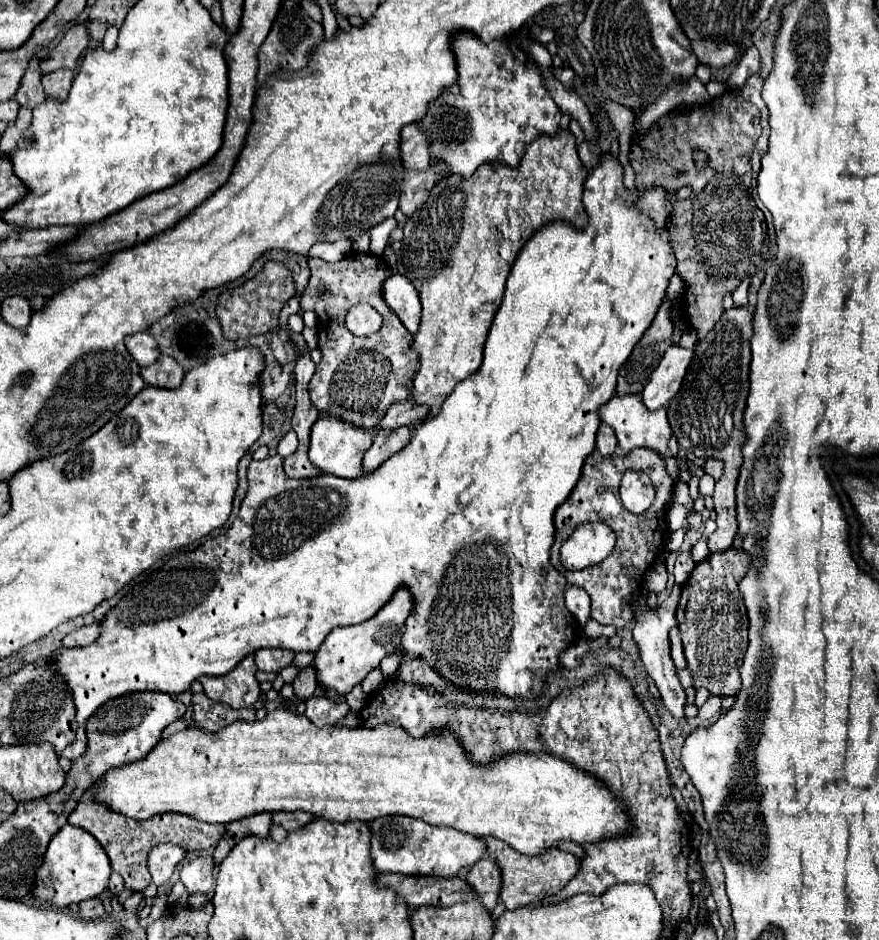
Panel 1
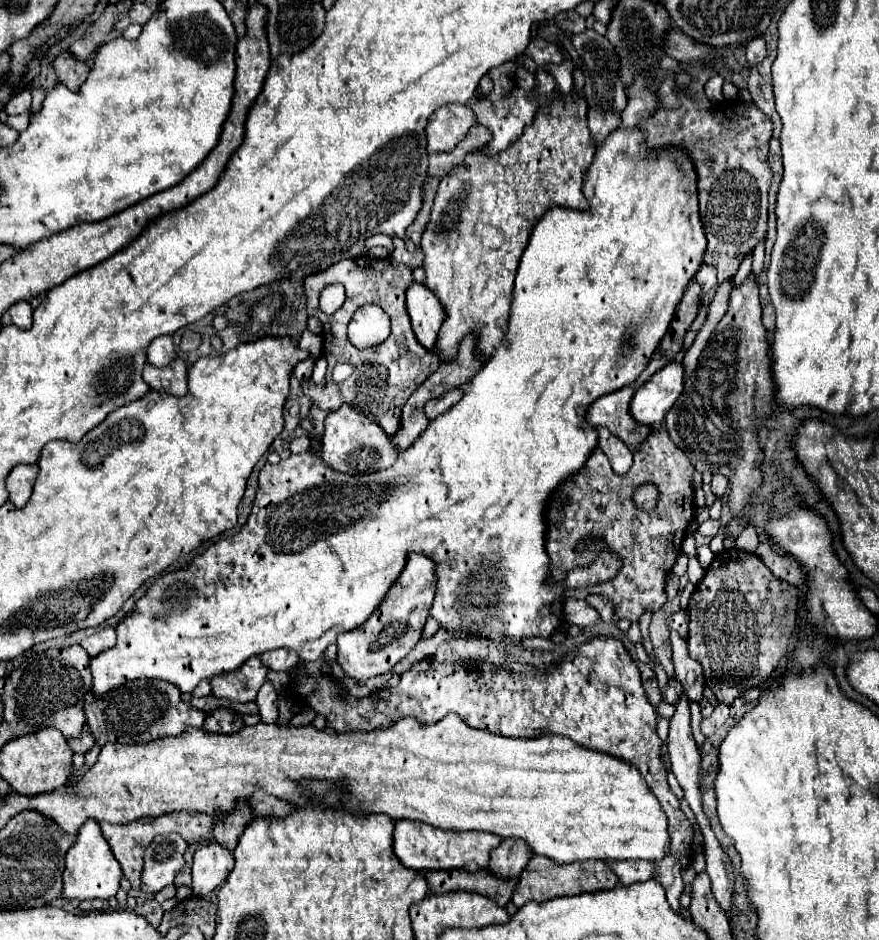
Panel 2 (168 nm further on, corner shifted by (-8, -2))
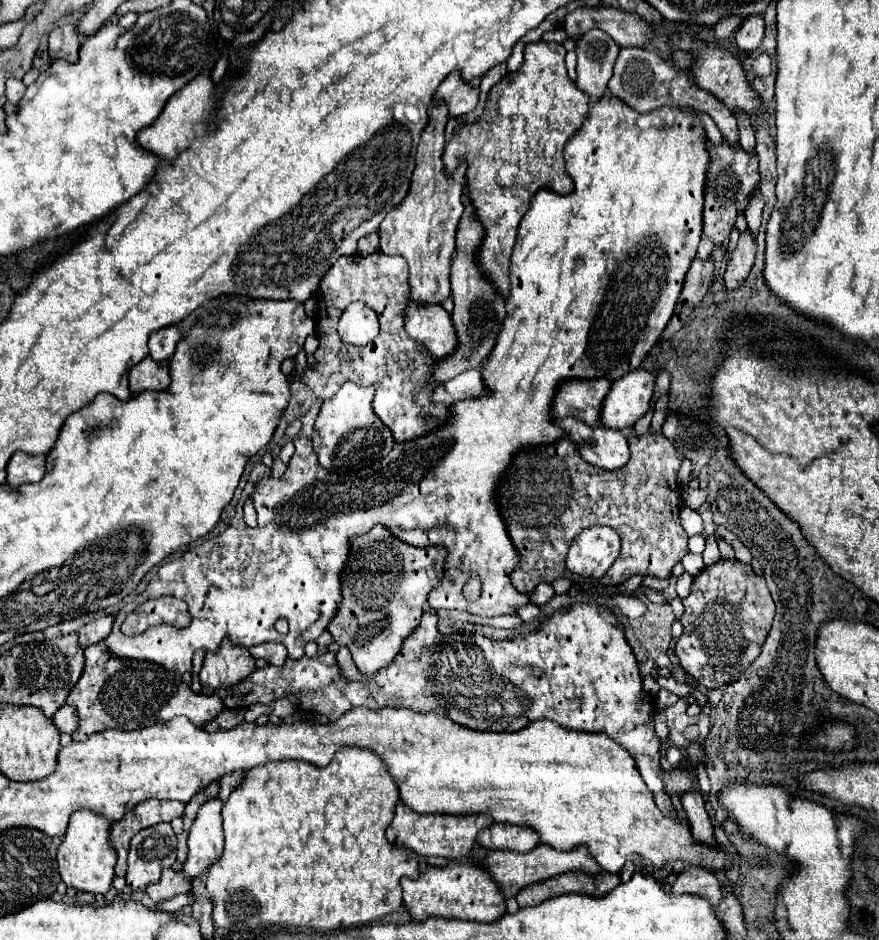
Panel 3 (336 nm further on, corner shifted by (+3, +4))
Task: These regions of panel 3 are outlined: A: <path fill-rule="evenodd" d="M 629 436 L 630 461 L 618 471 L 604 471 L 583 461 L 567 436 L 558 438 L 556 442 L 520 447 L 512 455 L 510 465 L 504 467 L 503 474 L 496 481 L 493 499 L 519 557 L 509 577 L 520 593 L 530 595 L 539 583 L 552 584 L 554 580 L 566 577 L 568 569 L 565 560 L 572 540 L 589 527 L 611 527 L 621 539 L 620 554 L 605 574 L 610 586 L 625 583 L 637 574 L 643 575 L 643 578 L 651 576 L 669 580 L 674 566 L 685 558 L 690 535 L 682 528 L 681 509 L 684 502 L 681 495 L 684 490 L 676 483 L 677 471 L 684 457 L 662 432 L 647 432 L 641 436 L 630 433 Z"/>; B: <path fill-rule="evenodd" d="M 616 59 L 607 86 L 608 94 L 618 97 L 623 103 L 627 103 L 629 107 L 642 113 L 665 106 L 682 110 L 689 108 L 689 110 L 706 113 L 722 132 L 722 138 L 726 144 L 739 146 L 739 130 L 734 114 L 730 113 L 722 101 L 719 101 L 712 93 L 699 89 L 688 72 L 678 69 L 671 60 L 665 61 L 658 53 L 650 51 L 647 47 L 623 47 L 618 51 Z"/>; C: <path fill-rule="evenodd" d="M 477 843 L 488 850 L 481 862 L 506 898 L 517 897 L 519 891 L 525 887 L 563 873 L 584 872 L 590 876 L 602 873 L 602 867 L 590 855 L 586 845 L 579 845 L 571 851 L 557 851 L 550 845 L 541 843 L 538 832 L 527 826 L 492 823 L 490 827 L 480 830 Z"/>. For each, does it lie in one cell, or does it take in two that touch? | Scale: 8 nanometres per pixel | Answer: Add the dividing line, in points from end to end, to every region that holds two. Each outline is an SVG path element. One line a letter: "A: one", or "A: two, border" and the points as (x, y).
A: one
B: one
C: two, border (540, 843), (525, 852), (509, 849), (490, 849), (488, 851)

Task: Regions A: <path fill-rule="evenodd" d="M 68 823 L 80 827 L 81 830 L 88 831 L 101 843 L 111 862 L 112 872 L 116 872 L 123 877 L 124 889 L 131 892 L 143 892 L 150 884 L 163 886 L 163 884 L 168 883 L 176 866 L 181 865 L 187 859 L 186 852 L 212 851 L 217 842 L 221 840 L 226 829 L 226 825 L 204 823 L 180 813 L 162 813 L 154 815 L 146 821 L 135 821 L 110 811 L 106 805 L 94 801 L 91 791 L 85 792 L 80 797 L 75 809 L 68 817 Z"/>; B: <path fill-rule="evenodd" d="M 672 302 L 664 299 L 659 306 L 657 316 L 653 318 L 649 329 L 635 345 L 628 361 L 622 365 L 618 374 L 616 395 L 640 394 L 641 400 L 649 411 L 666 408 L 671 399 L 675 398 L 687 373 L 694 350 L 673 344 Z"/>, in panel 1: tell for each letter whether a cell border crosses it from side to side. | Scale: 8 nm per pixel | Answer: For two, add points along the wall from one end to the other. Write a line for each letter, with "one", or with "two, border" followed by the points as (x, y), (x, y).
A: two, border (185, 852), (173, 842), (157, 842), (148, 851), (146, 857), (146, 865), (152, 883)
B: two, border (673, 345), (662, 355), (660, 361), (650, 373), (648, 381), (640, 390), (640, 394)

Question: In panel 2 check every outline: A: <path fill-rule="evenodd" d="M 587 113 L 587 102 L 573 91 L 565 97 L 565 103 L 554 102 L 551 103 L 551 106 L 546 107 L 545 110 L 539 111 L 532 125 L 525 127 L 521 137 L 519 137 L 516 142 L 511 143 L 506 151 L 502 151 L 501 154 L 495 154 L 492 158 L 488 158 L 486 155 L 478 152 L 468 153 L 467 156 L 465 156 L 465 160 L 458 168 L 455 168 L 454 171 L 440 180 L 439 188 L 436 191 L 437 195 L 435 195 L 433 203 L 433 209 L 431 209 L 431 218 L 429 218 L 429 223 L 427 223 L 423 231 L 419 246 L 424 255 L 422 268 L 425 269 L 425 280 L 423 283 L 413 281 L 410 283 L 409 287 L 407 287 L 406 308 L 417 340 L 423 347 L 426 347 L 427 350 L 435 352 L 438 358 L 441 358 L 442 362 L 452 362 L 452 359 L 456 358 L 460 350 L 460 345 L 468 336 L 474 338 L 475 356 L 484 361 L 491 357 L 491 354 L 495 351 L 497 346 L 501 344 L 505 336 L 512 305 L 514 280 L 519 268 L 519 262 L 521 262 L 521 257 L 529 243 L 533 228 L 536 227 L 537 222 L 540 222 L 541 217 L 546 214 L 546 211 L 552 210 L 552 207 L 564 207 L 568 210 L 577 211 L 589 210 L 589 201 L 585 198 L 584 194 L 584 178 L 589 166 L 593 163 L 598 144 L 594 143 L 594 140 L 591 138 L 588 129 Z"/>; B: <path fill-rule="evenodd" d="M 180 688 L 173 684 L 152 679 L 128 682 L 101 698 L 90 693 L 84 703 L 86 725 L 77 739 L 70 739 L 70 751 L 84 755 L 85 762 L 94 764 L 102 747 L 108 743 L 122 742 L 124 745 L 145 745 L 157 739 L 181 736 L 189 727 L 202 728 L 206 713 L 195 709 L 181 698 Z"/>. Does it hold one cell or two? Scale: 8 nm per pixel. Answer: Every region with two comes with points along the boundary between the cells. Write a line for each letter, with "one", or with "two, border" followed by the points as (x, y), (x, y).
A: two, border (424, 282), (444, 310), (444, 318), (437, 331), (433, 350)
B: two, border (86, 725), (92, 732), (94, 743), (84, 755)

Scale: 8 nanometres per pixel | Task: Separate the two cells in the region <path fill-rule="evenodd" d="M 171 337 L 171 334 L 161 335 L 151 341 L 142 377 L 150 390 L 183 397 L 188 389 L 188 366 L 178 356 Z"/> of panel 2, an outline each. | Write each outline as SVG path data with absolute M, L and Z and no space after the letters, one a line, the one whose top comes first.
M161 335L151 341L146 350L147 362L153 367L165 367L178 358L172 335Z
M180 357L174 359L165 367L153 367L146 362L142 377L149 385L150 390L162 391L177 397L183 397L187 394L187 373L188 366Z

